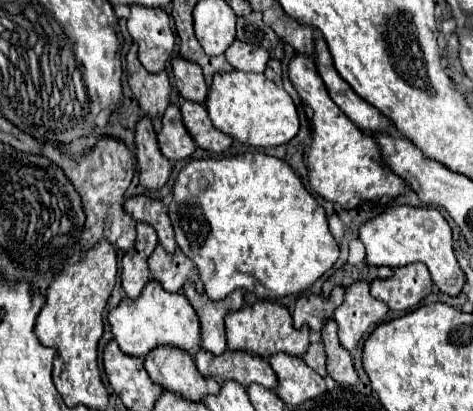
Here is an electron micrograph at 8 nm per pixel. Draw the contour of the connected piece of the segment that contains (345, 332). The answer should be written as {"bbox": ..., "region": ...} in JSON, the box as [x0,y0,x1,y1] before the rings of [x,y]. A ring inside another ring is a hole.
{"bbox":[334,280,388,350],"region":[[[360,280],[346,288],[344,302],[334,310],[334,320],[338,324],[338,340],[346,350],[354,350],[358,342],[382,322],[388,306],[370,296],[368,282]]]}

